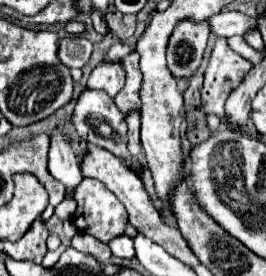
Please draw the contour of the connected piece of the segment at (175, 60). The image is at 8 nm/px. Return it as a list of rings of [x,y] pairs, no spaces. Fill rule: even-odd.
[[[181,21],[175,27],[167,47],[167,63],[173,77],[189,79],[199,69],[209,33],[207,21]]]

